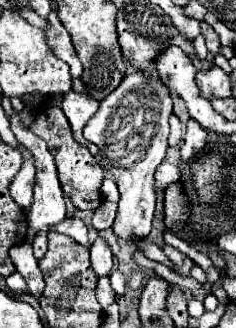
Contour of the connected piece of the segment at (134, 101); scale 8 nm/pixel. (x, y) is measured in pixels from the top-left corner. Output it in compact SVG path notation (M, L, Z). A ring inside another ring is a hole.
M133 72L113 90L99 106L99 112L87 122L83 134L89 142L99 146L101 166L113 176L121 200L113 230L119 238L145 238L151 232L155 216L155 170L167 152L169 116L171 116L169 88L161 82L157 72Z

